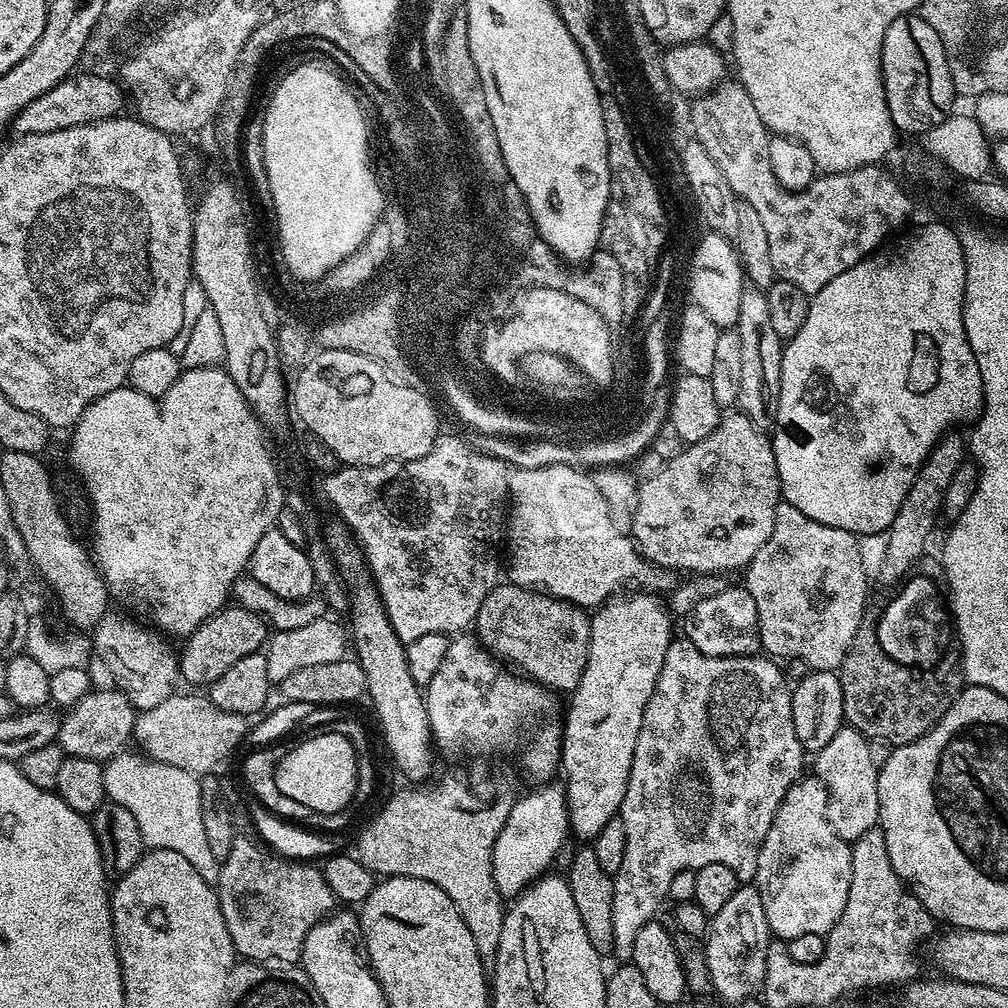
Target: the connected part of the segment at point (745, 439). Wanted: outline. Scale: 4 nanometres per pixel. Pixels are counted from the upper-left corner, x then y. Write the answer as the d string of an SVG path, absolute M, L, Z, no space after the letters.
M729 411L706 438L681 447L681 452L669 464L639 481L631 509L630 536L638 545L641 556L650 564L674 568L680 574L729 574L735 568L747 569L754 554L766 546L766 538L770 538L774 530L776 507L782 503L772 436L762 429L741 411Z

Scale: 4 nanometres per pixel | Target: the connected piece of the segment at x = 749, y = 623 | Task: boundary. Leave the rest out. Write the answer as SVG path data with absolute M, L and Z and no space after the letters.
M725 586L721 593L702 598L683 617L683 635L707 656L754 656L761 651L758 606L743 586Z

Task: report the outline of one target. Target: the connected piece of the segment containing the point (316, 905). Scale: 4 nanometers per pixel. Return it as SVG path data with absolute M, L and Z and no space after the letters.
M236 834L233 838L233 846L230 848L229 856L224 859L220 865L220 879L215 885L216 896L220 900L220 909L222 910L222 918L226 918L226 930L230 930L230 942L234 942L237 957L243 958L248 962L296 962L300 959L300 951L304 945L306 934L310 934L310 930L319 920L323 920L326 916L331 916L337 907L338 901L330 886L326 882L323 871L315 863L301 862L299 859L285 859L281 855L277 855L272 850L265 850L255 839L251 840L248 836Z

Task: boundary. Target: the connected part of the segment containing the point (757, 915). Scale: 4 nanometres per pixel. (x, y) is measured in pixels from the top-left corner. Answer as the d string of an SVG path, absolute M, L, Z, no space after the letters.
M748 882L737 887L726 906L711 913L702 943L706 950L706 966L710 966L712 992L715 995L720 995L728 1004L740 1004L763 989L770 933L766 910L762 906L762 898L755 883Z

